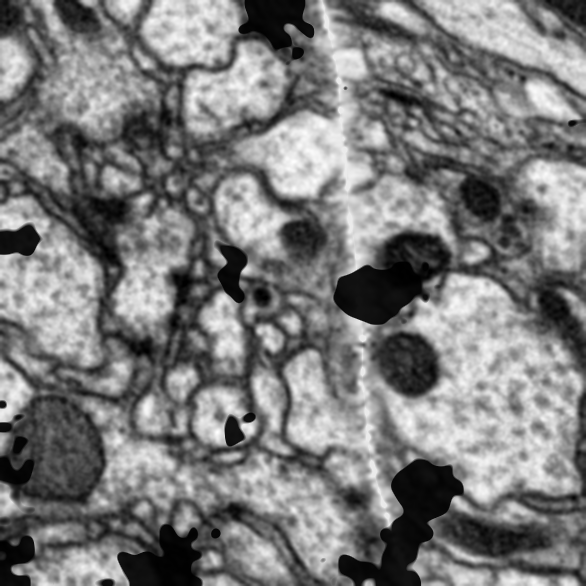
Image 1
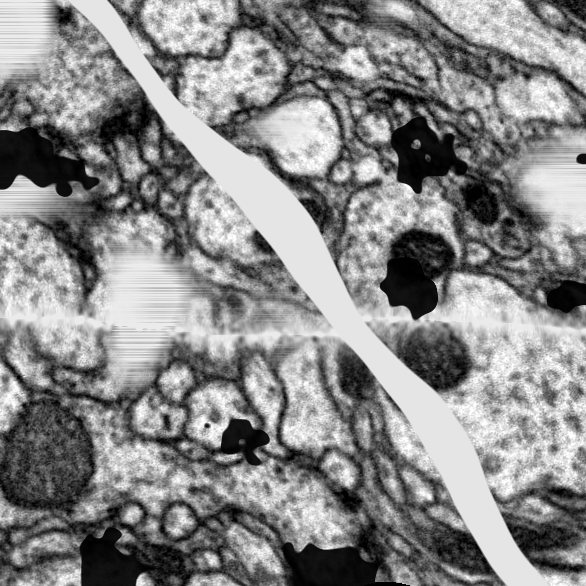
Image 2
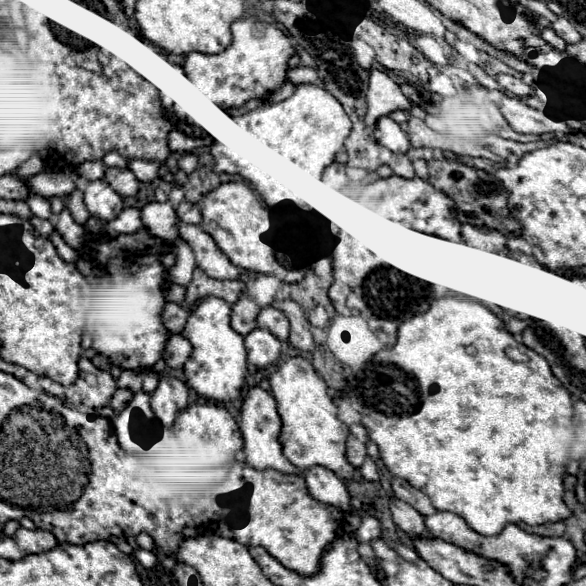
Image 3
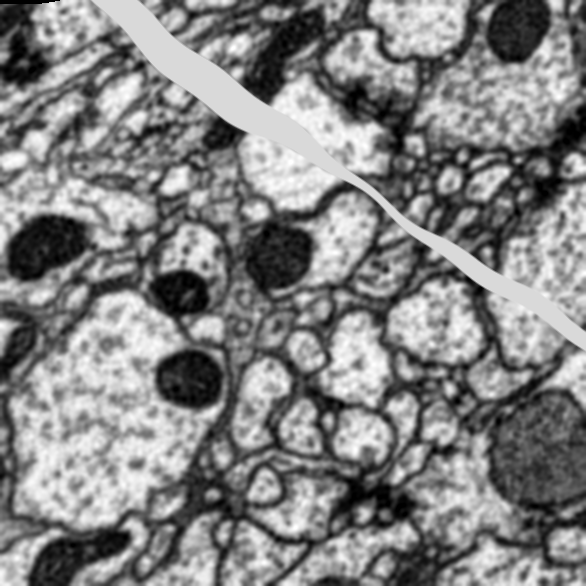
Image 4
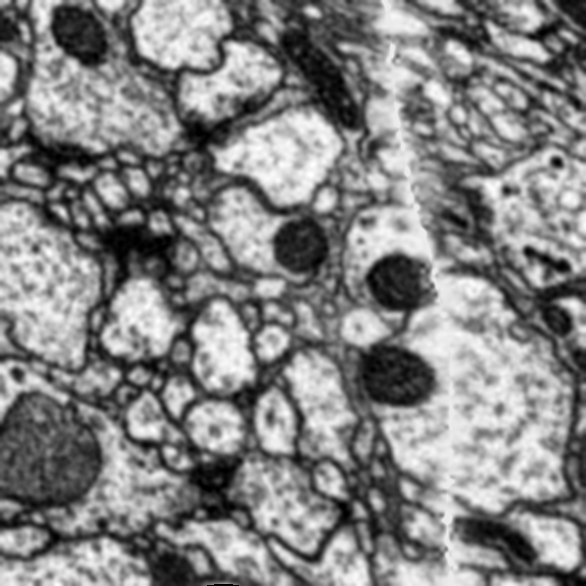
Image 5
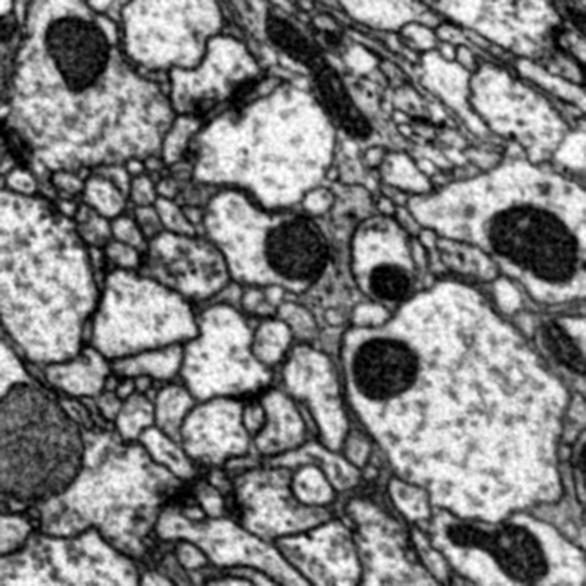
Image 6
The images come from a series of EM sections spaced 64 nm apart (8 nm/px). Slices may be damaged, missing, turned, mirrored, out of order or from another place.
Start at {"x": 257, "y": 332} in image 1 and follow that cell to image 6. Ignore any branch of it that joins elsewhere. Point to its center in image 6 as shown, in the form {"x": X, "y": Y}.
{"x": 273, "y": 339}

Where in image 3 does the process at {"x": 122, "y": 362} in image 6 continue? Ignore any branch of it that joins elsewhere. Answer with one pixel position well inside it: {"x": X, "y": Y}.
{"x": 178, "y": 351}

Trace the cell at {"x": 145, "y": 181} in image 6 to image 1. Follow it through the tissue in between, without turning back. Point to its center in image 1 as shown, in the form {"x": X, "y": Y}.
{"x": 122, "y": 159}

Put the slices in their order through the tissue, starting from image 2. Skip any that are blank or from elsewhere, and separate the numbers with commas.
2, 1, 3, 5, 4, 6

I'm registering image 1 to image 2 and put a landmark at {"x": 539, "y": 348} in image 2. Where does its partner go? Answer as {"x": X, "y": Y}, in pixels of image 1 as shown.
{"x": 507, "y": 359}

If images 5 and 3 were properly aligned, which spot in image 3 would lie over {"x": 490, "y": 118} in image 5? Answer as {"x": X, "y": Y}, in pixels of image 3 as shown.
{"x": 498, "y": 113}

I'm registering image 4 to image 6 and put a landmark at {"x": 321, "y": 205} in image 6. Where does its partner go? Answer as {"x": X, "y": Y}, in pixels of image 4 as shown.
{"x": 254, "y": 217}

